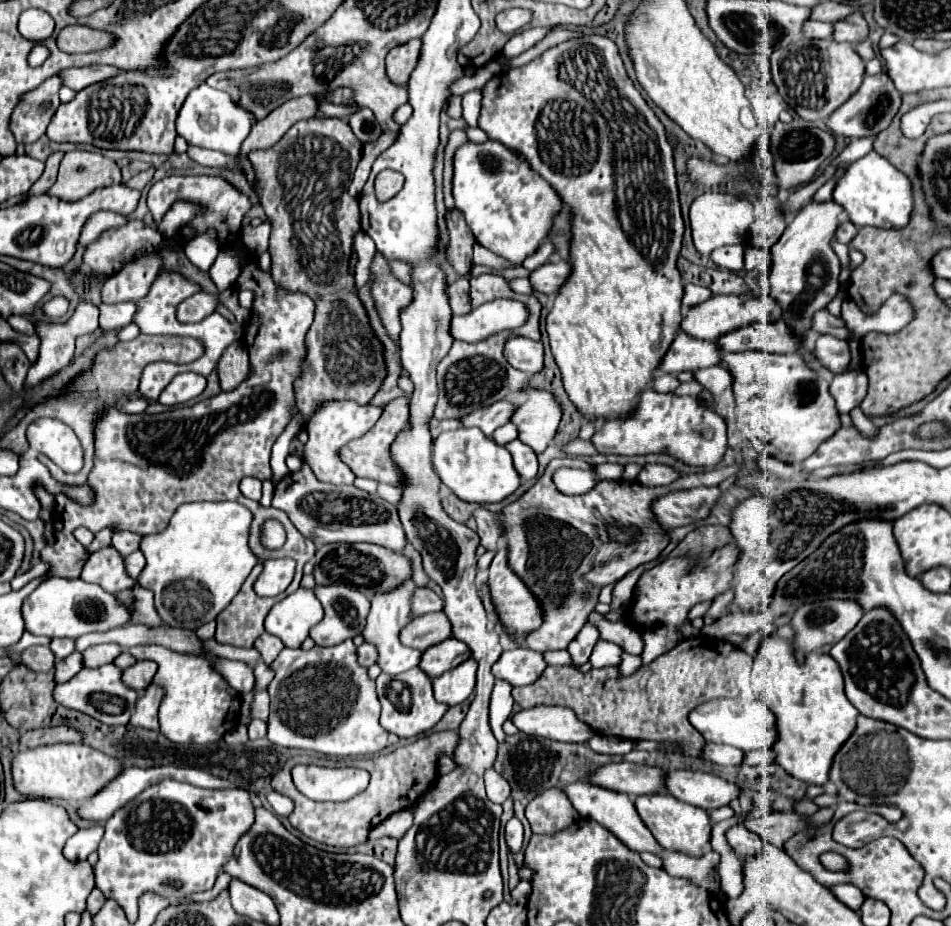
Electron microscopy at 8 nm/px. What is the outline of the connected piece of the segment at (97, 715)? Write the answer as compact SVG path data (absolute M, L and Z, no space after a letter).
M106 664L106 666L94 668L94 670L84 668L74 678L70 678L68 682L56 684L54 700L58 704L66 706L66 708L88 714L94 720L98 720L102 724L108 724L108 726L128 724L128 720L132 716L132 710L134 710L134 704L136 704L136 698L138 698L138 692L124 686L120 682L120 676L122 676L122 670L118 670L114 664Z

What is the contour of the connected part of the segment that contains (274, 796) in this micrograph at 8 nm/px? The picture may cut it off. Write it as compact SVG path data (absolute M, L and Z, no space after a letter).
M266 792L266 800L270 802L270 806L274 808L274 812L278 814L278 816L288 816L290 814L290 810L294 808L292 804L290 804L290 798L286 798L286 796L282 796L282 794L278 794L278 792Z

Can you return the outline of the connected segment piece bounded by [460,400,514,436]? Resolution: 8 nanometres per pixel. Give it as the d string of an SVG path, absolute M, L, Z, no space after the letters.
M500 400L500 402L494 402L492 406L488 408L480 408L480 410L474 410L466 416L460 418L460 424L464 428L480 428L486 436L492 436L492 432L506 424L510 420L510 414L514 412L514 404L508 402L508 400Z

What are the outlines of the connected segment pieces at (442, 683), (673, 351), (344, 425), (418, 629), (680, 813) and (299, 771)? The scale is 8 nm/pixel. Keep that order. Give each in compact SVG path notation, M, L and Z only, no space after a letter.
M474 658L464 660L460 666L432 680L436 700L448 706L456 706L464 702L474 692L474 684L476 684L476 660Z
M678 332L674 342L670 344L668 352L664 354L658 370L666 374L678 374L678 372L694 372L698 368L704 368L706 364L718 364L718 346L716 342L706 340L694 340L684 332Z
M330 400L330 402L322 402L322 408L318 408L305 428L308 433L308 441L304 445L304 460L311 467L314 476L320 482L326 484L352 484L354 482L354 474L348 470L348 466L344 462L340 462L338 458L338 450L354 440L360 438L362 434L366 434L366 430L370 430L374 426L374 422L380 418L382 408L374 408L372 404L360 406L358 402L352 400Z
M444 612L424 614L422 618L414 618L408 626L400 630L400 642L404 646L416 648L424 652L426 648L450 638L450 622Z
M644 794L636 796L634 800L636 812L640 814L642 822L648 826L652 836L658 840L658 844L666 850L686 852L692 856L702 854L702 846L710 840L710 818L706 810L698 810L698 806L686 806L684 802L674 802L670 794Z
M297 765L292 778L297 790L316 802L346 802L368 786L368 774L360 768L320 768Z

